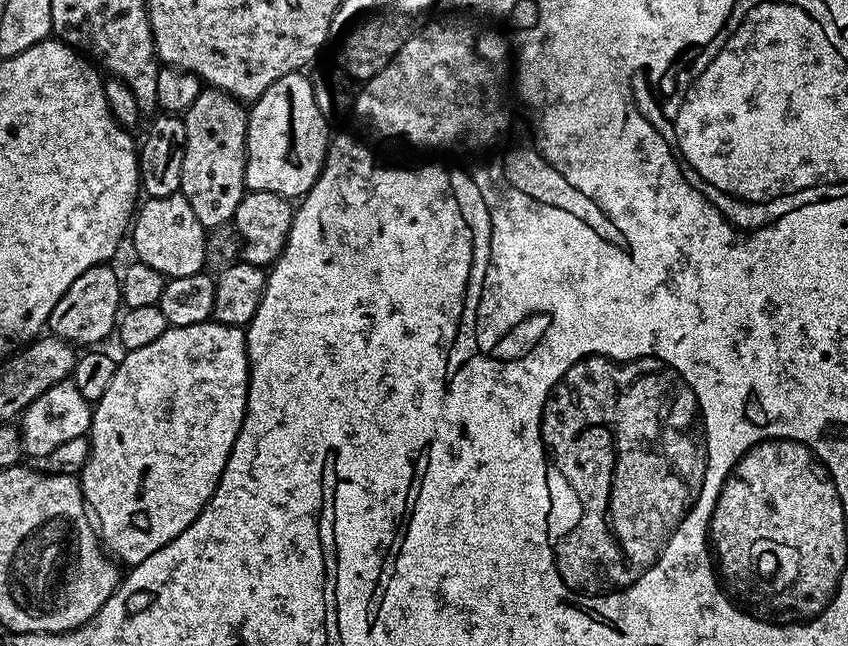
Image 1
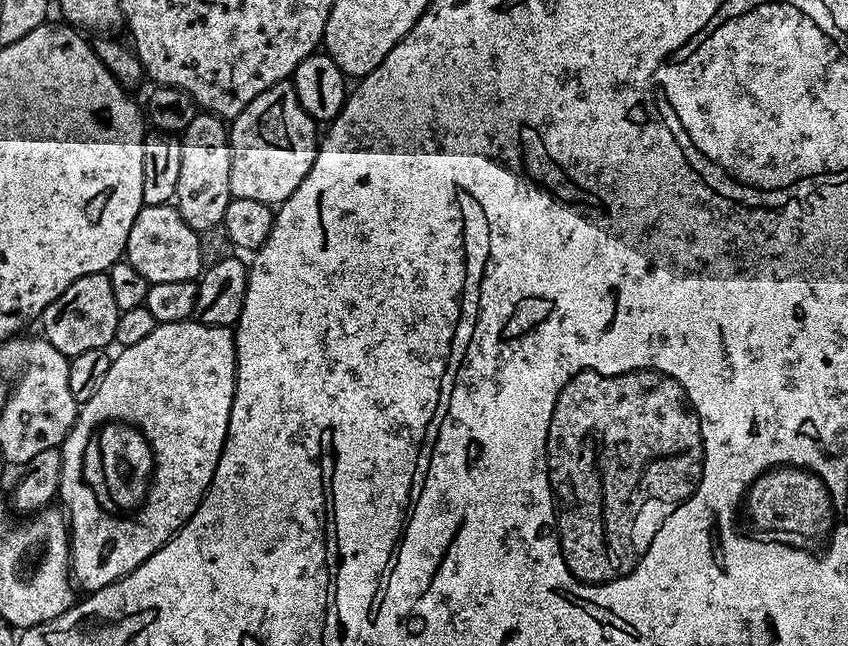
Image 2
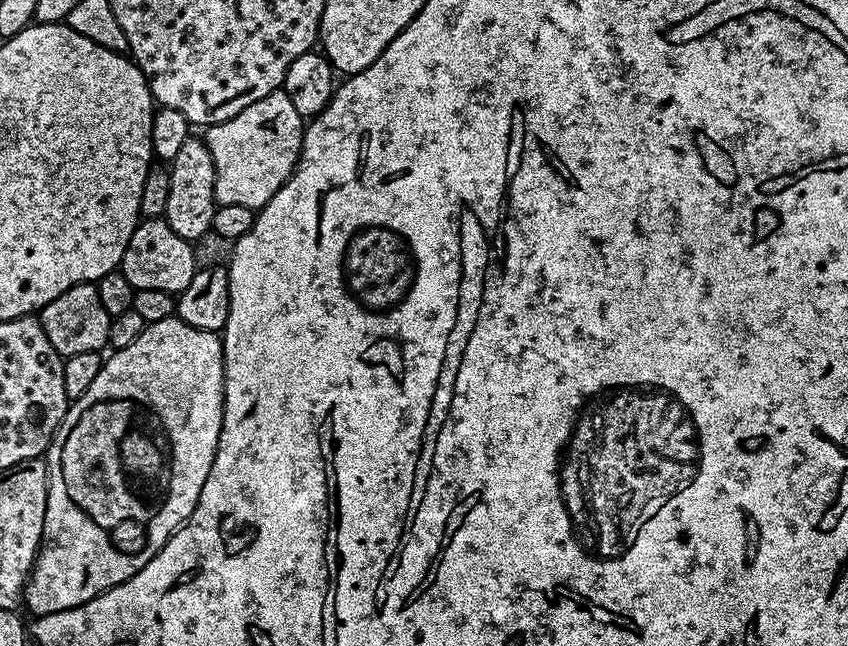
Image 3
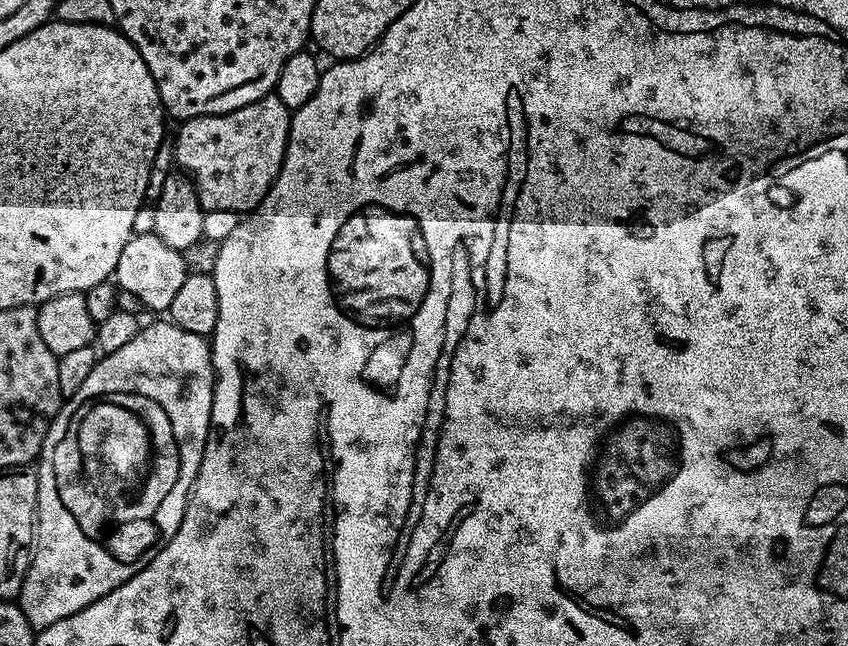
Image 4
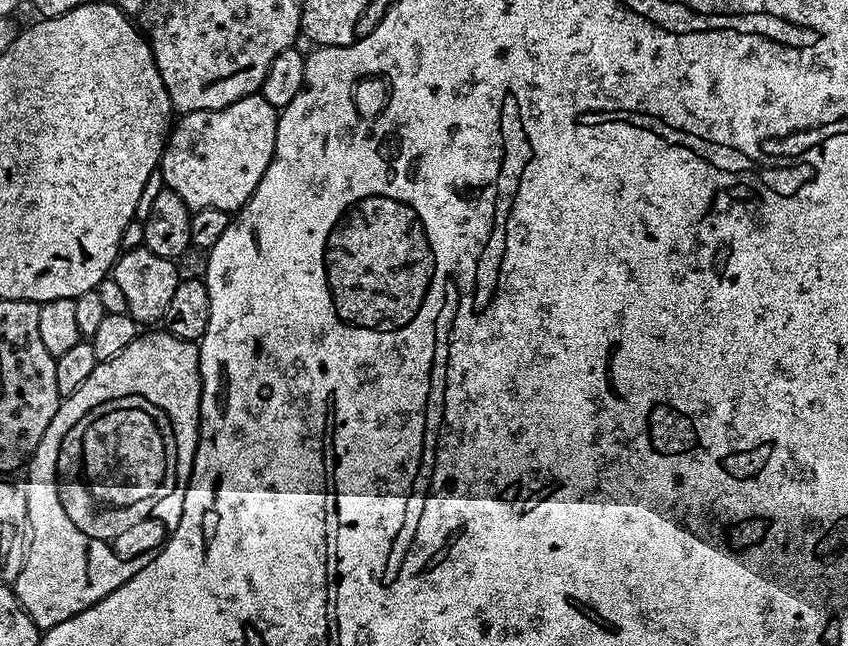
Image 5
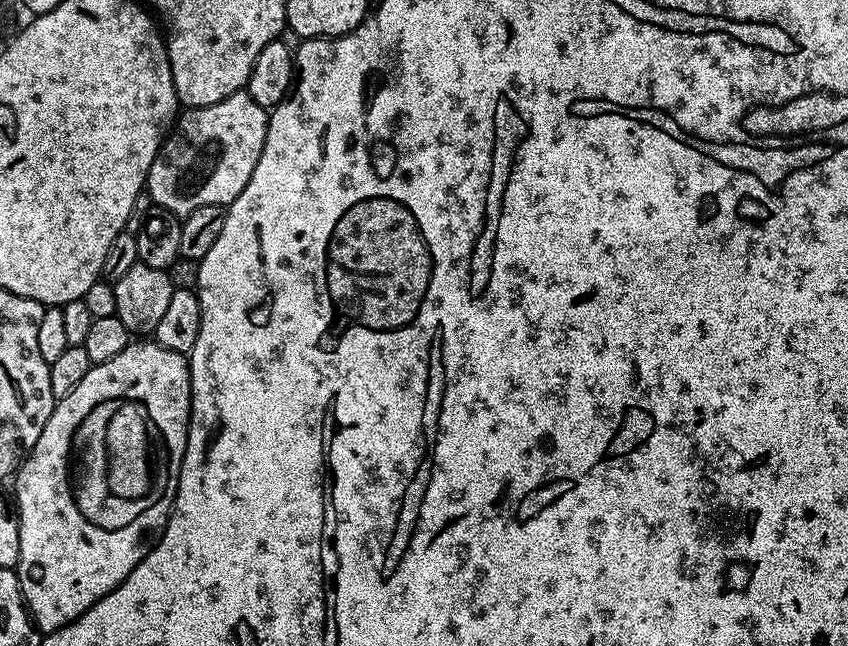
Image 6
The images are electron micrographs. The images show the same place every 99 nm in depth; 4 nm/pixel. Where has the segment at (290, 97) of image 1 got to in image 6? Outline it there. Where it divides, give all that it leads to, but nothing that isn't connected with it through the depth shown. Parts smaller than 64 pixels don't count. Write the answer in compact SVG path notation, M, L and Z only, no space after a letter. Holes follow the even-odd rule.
M244 90L230 94L222 102L181 111L150 166L146 191L152 196L153 205L183 218L188 215L190 204L192 208L207 204L232 204L234 198L246 190L246 182L250 182L254 166L258 166L258 158L262 158L269 115L269 109L258 106L258 102L254 102L254 98L250 98ZM188 184L196 184L192 188L192 201L189 204Z

